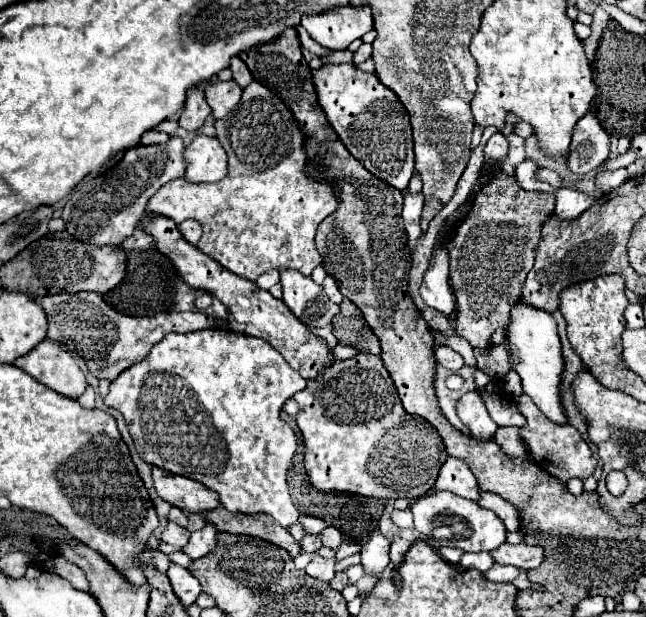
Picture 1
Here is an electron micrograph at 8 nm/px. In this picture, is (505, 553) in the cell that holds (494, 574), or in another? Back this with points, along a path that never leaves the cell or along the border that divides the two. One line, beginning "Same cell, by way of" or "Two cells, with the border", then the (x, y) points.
Two cells, with the border (495, 563), (515, 566), (516, 568), (519, 568), (521, 571)

